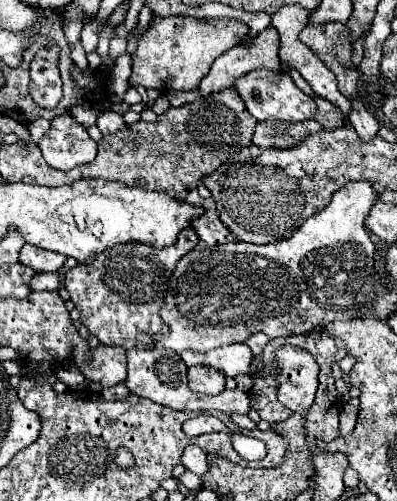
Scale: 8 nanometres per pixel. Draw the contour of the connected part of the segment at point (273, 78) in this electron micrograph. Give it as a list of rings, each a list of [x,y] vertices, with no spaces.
[[[252,70],[244,76],[240,76],[234,82],[234,90],[238,96],[242,96],[246,110],[256,118],[256,120],[266,120],[266,118],[276,118],[276,120],[288,120],[288,122],[298,122],[298,120],[308,120],[312,118],[316,110],[316,102],[312,96],[304,94],[290,78],[286,72],[272,72],[272,70]]]

